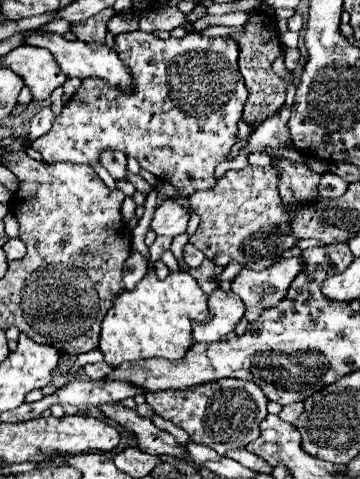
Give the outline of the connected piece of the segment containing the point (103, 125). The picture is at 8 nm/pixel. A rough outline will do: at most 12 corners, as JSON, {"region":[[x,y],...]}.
{"region":[[117,34],[31,148],[213,188],[247,88],[229,36]]}

